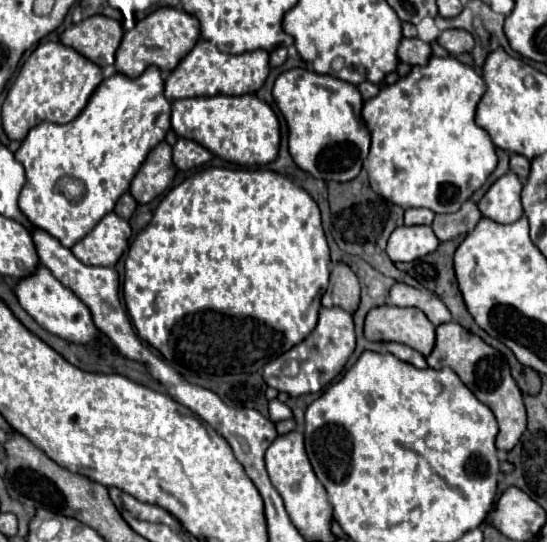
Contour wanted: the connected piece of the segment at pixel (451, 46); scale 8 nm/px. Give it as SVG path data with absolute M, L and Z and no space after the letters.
M444 30L438 36L438 44L446 48L450 54L462 54L462 52L472 52L474 38L466 30Z

